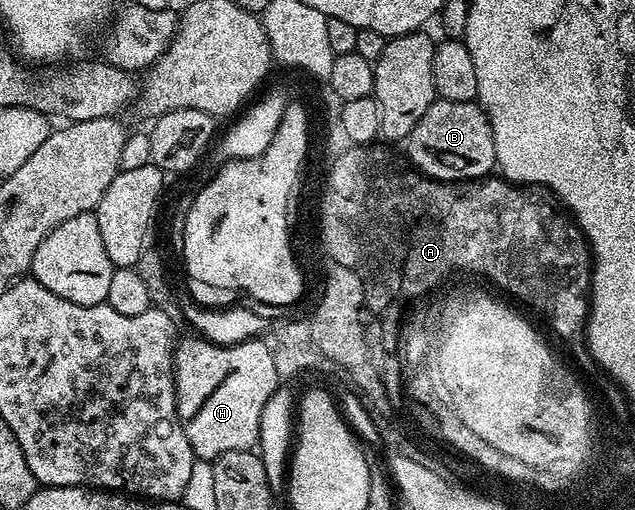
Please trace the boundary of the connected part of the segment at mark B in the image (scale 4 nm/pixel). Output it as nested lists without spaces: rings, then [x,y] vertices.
[[[435,99],[434,104],[428,106],[428,110],[424,110],[424,118],[416,122],[412,134],[406,137],[404,147],[409,163],[413,164],[423,176],[429,176],[435,182],[441,180],[474,182],[479,178],[489,177],[496,168],[496,146],[490,129],[490,119],[477,102],[469,104]]]

